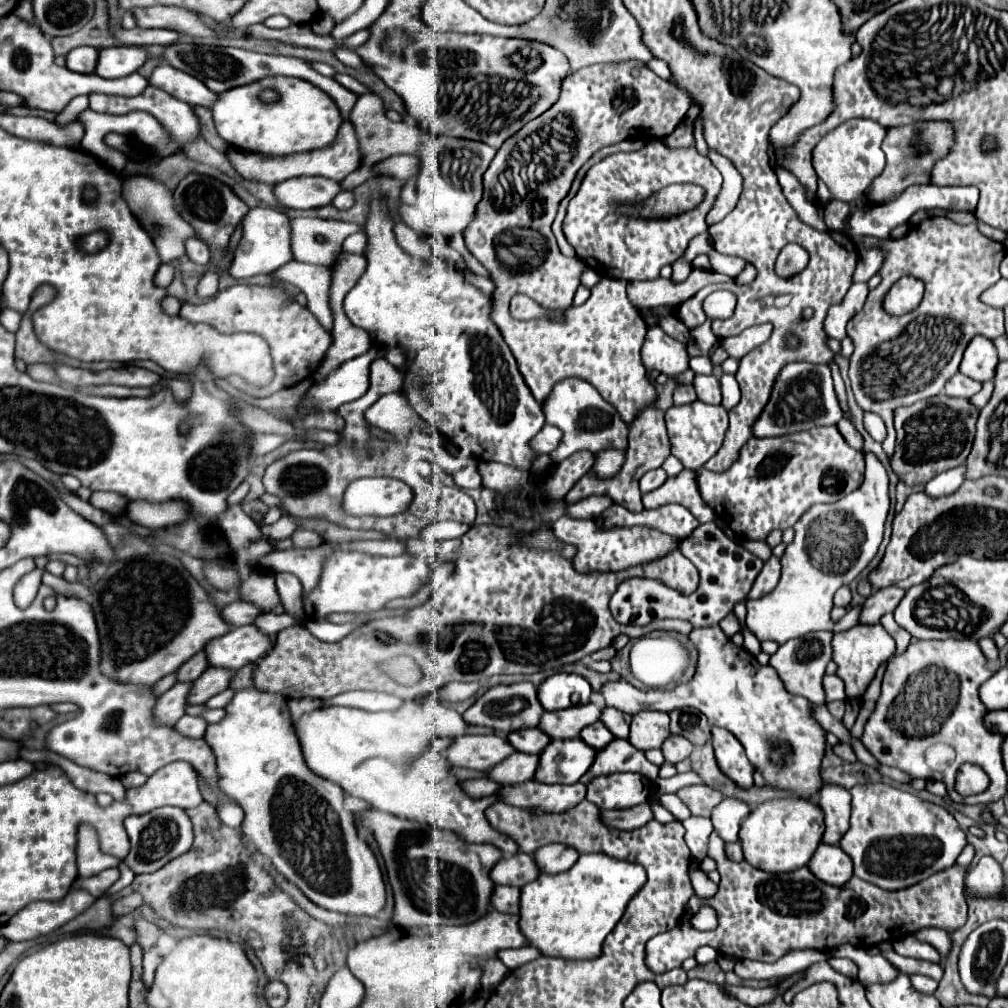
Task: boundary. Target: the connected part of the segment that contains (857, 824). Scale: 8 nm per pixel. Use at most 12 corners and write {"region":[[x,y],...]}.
{"region":[[852,787],[840,847],[854,875],[900,891],[968,843],[940,805]]}

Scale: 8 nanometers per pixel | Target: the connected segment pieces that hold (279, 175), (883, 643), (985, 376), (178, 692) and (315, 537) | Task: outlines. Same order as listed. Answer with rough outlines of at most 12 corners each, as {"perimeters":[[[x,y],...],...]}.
{"perimeters":[[[352,127],[302,155],[228,151],[244,179],[280,183],[300,175],[342,181],[360,167]],[[882,625],[832,637],[846,699],[860,699],[896,651]],[[974,337],[960,371],[984,383],[992,379],[998,353],[992,341]],[[178,681],[158,697],[156,721],[174,725],[186,713],[192,683]],[[296,530],[291,538],[294,547],[317,547],[322,543],[315,531]]]}

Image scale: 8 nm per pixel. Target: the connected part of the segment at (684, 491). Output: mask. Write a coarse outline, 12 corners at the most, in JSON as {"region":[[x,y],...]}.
{"region":[[688,469],[642,495],[644,509],[684,505],[700,523],[714,511],[700,499]]}

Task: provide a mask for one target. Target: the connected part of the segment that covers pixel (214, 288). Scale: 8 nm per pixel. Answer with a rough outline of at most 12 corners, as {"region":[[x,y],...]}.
{"region":[[208,271],[204,279],[204,295],[212,297],[218,293],[216,271]]}

